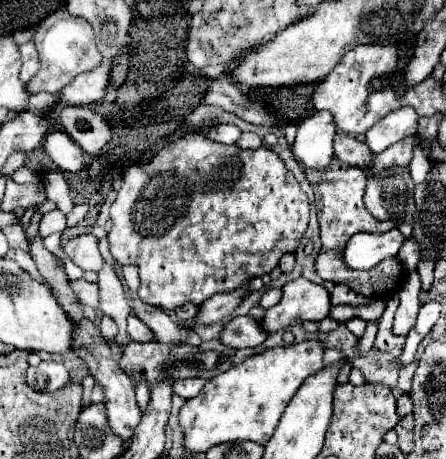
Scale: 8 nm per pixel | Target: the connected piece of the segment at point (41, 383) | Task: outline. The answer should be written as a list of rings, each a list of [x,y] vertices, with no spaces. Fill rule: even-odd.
[[[42,361],[38,367],[30,367],[26,375],[28,387],[40,393],[54,393],[68,385],[70,373],[62,363]]]

